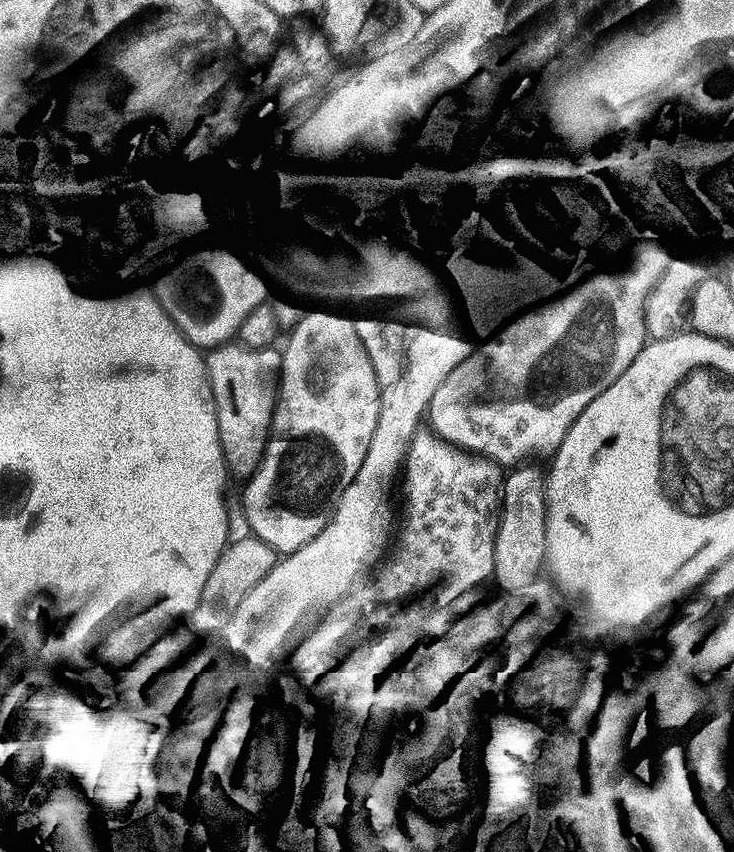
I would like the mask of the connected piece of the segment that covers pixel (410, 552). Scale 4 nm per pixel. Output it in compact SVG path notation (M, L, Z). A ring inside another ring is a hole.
M416 430L411 435L402 465L404 505L398 508L398 527L394 539L374 576L374 592L392 606L411 601L427 588L440 588L448 600L456 600L479 584L489 583L494 570L494 538L500 521L500 494L504 476L493 461L455 448L431 430Z

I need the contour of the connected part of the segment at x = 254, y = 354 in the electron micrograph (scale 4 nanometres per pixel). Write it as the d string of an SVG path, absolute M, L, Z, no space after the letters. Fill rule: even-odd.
M229 342L211 349L204 356L204 374L208 378L212 408L216 412L224 466L231 475L233 472L241 478L247 478L256 471L268 444L280 379L281 353L274 349L272 346L246 349L236 342Z

